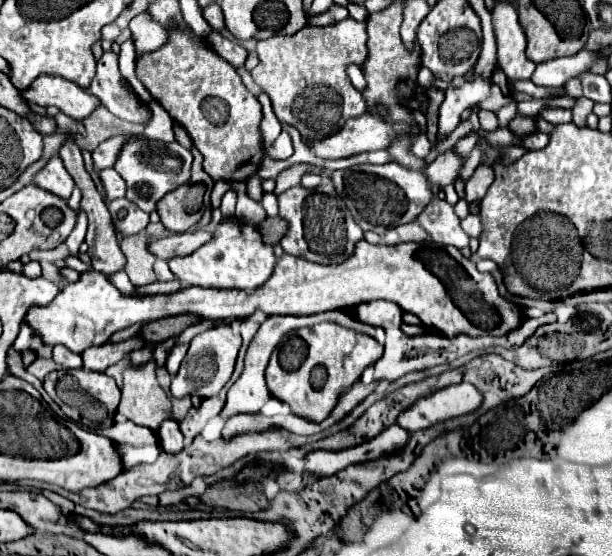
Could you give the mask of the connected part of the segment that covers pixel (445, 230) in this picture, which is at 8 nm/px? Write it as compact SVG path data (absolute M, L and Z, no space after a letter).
M434 197L426 209L416 217L416 221L424 227L434 243L452 245L452 247L466 247L468 235L460 227L460 219L454 213L454 207L440 197Z

